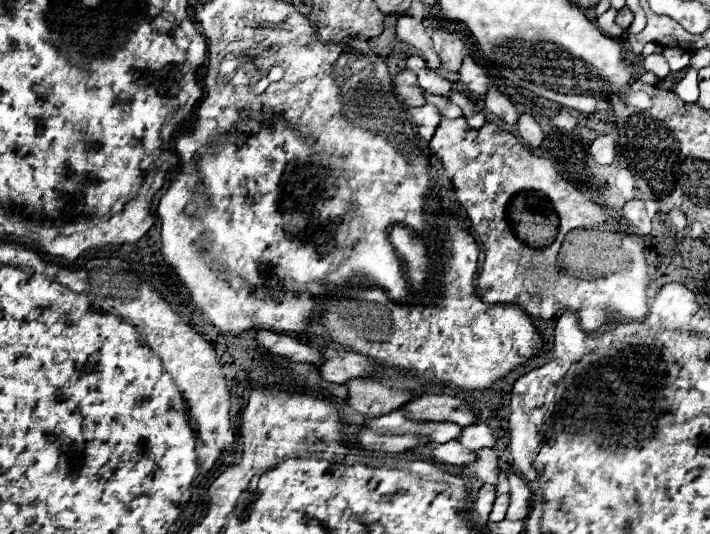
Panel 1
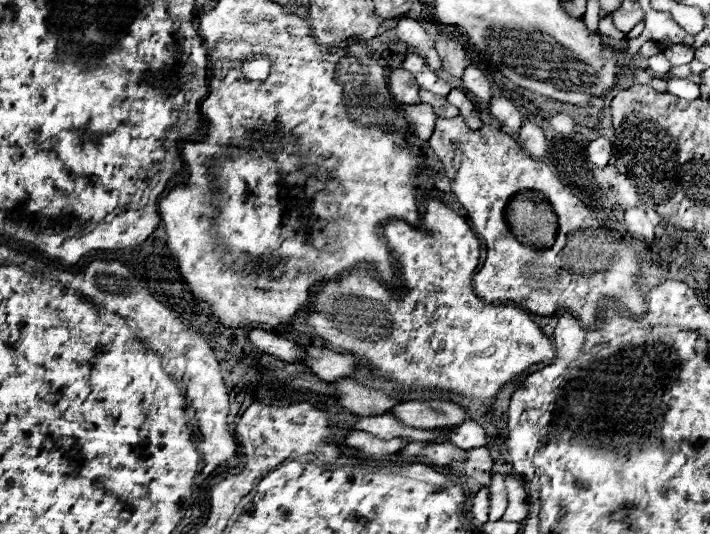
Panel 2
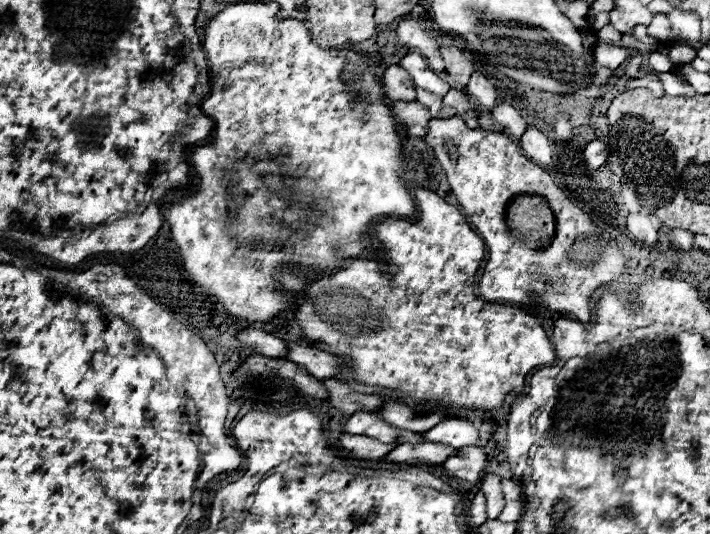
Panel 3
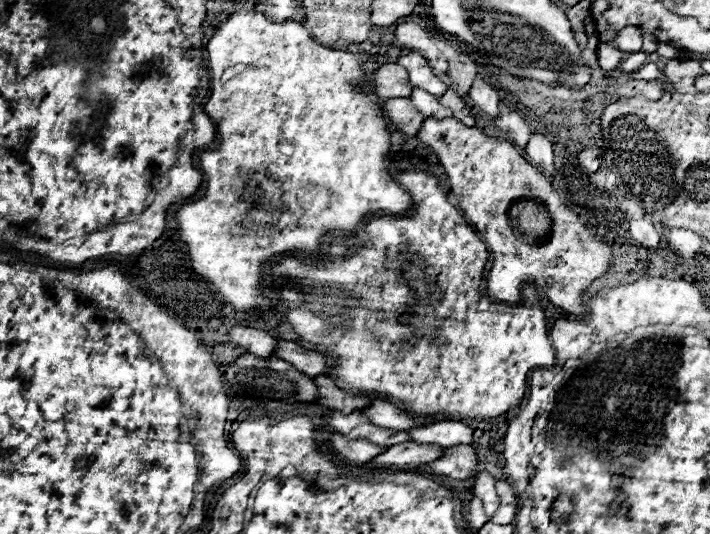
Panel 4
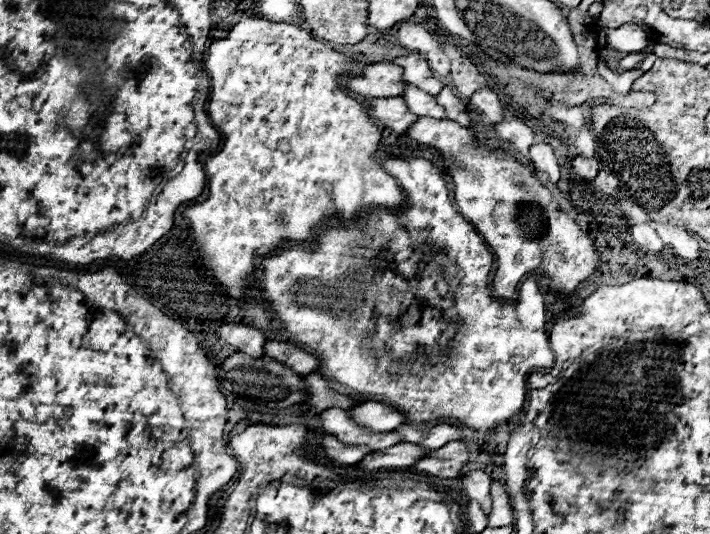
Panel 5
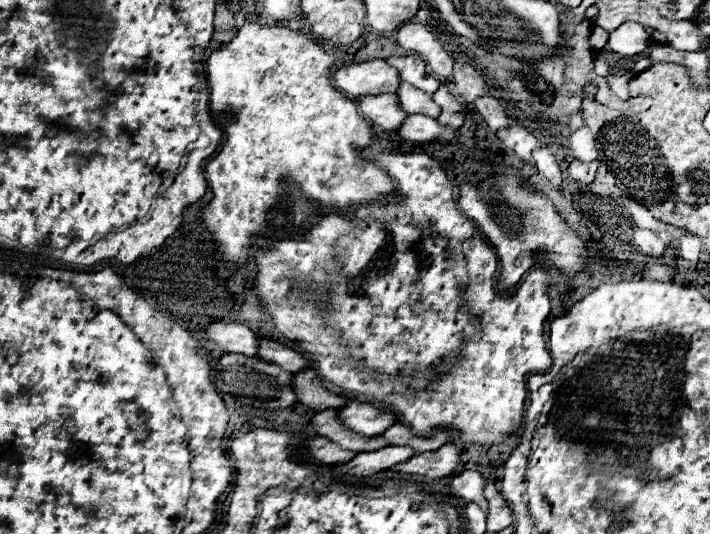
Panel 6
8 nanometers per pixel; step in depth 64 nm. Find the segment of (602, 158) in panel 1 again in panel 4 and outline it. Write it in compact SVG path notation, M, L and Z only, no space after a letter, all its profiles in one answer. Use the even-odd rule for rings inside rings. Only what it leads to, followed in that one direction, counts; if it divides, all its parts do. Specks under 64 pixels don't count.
M592 148L586 152L578 154L578 166L586 172L586 174L594 174L600 166L600 148Z

